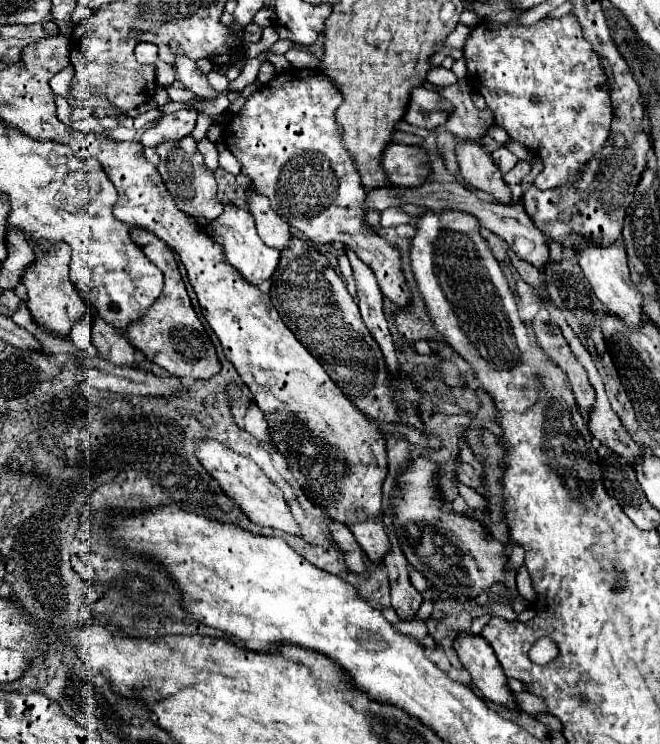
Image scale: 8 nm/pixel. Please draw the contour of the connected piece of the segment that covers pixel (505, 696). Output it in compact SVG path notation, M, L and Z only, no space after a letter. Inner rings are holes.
M463 632L455 638L453 648L461 664L471 672L473 684L483 692L485 698L517 710L513 692L507 686L507 676L503 674L503 668L499 666L499 660L495 658L491 646L487 646L485 638Z

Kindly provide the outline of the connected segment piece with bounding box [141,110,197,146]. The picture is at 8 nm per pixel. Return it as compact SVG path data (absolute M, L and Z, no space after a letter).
M179 110L173 114L161 116L155 128L145 130L141 136L143 146L157 146L163 140L177 140L189 132L193 132L197 122L197 112L195 110Z

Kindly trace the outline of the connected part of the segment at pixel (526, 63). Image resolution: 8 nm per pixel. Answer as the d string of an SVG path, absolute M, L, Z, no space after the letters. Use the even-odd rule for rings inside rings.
M573 14L561 18L541 18L533 26L523 26L519 20L495 26L493 22L479 22L463 46L467 62L467 82L479 92L493 110L497 124L507 130L509 138L523 144L537 154L545 164L533 186L551 190L563 184L575 184L583 178L583 166L595 158L605 146L613 110L609 100L609 84L601 68L601 58L585 40L579 20Z

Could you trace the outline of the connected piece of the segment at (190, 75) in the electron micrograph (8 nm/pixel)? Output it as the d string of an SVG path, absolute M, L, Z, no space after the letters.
M171 42L169 48L177 52L175 54L175 70L177 70L177 78L185 84L185 88L191 90L199 98L205 98L205 100L215 98L217 92L209 86L207 76L197 68L197 64L191 58L187 58L185 54L179 52L179 44L177 42Z

